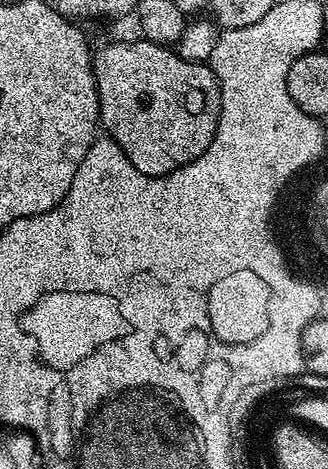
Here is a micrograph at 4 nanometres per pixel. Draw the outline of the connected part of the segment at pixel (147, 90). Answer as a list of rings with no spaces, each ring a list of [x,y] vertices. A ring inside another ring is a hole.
[[[136,37],[133,43],[106,44],[100,52],[98,50],[95,52],[92,60],[92,77],[98,93],[98,101],[100,102],[99,126],[108,130],[105,131],[107,138],[114,140],[120,145],[128,160],[140,170],[142,175],[169,175],[170,172],[176,171],[182,165],[202,157],[202,153],[206,153],[210,141],[214,141],[216,130],[218,129],[218,121],[220,120],[220,86],[216,80],[216,74],[207,62],[195,63],[194,60],[183,59],[182,56],[175,55],[172,51],[175,50],[171,46],[162,43],[152,43],[149,39]]]

